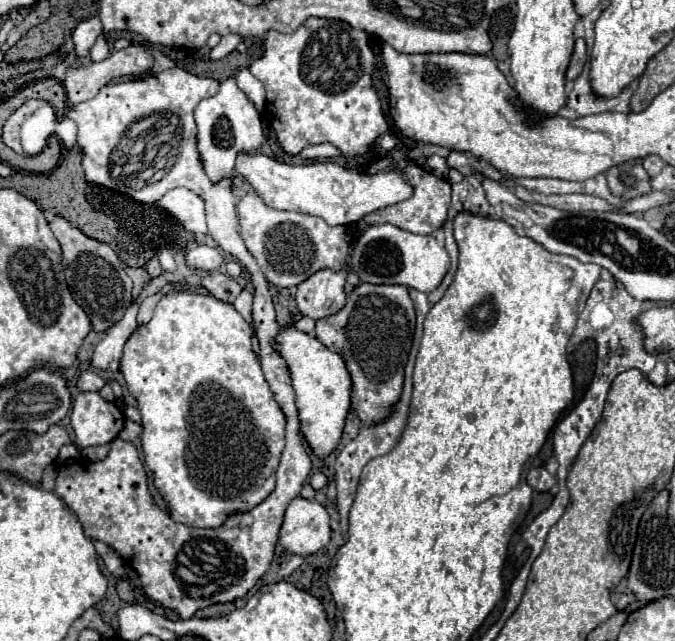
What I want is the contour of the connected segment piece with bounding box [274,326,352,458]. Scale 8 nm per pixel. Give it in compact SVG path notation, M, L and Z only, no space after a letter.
M296 326L282 328L274 336L274 346L278 354L284 358L292 388L296 392L296 406L300 412L300 424L302 424L302 434L308 440L312 452L320 458L328 456L330 452L336 450L346 414L350 410L350 374L344 366L344 360L340 354L328 350L320 340L314 336L300 332Z

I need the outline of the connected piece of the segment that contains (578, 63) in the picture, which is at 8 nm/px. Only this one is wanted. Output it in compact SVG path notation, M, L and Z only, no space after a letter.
M580 38L580 40L576 40L574 54L572 54L572 60L570 60L568 70L566 70L566 78L574 80L582 72L584 64L586 64L586 42L584 42L584 38Z

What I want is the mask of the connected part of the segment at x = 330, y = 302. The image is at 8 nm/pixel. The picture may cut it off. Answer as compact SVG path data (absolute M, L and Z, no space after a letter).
M348 270L314 272L296 290L294 298L296 298L298 310L312 320L320 320L342 310L342 306L346 304L346 292L344 292L346 274Z

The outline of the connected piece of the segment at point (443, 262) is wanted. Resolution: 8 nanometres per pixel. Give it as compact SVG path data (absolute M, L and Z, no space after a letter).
M394 224L368 226L354 242L350 270L358 274L360 282L370 284L404 284L420 292L432 292L450 268L450 256L434 236L420 236L406 232Z

